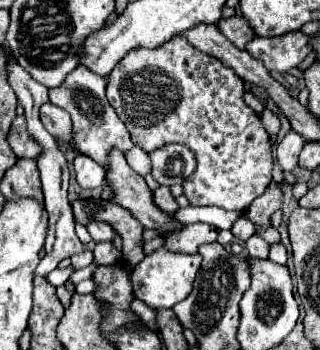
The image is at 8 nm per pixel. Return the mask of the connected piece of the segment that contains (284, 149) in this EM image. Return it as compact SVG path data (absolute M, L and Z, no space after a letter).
M289 131L285 135L285 139L277 143L275 163L281 167L283 173L289 173L297 167L297 157L299 157L301 149L303 149L303 139L295 131Z

